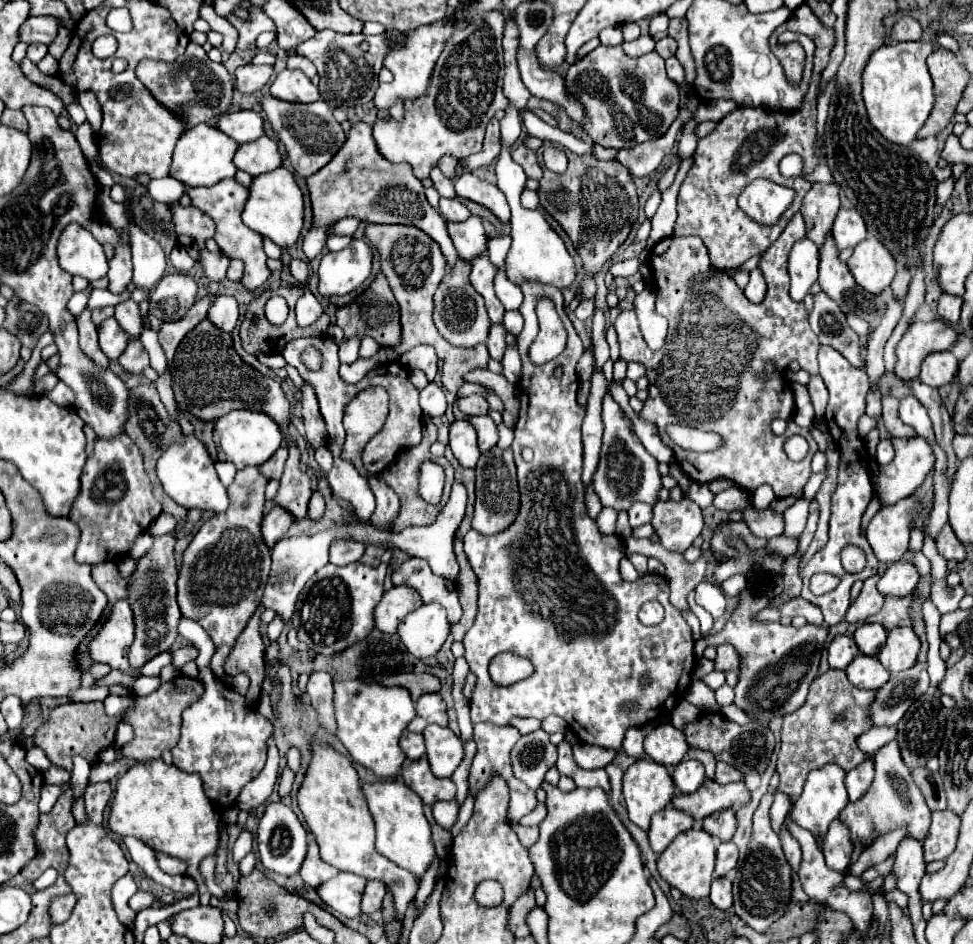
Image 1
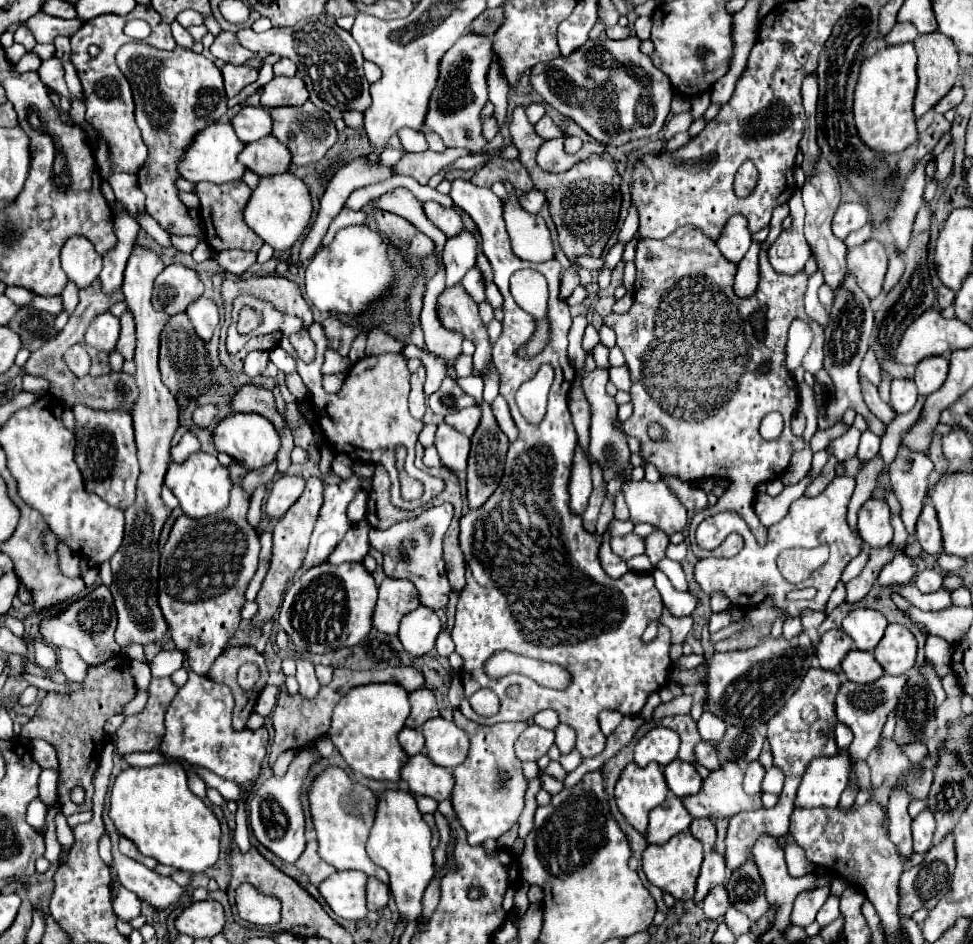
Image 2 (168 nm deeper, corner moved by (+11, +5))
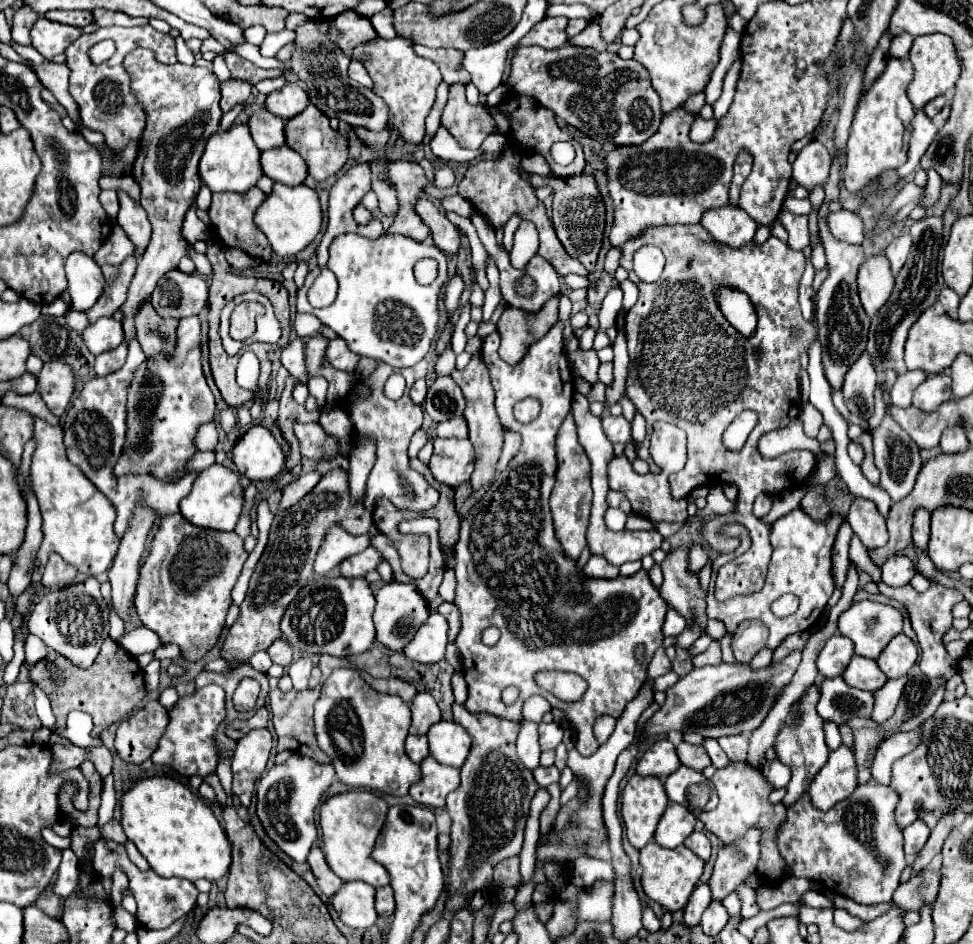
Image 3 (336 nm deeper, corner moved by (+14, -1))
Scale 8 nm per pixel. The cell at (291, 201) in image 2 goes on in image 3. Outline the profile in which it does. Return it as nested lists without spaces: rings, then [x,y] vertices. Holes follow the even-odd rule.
[[[274,184],[272,194],[266,198],[266,202],[258,208],[256,212],[256,224],[260,230],[266,234],[272,250],[278,256],[290,258],[302,252],[308,244],[314,242],[322,228],[322,208],[320,208],[320,198],[316,190],[308,188],[306,184],[302,186],[286,186],[286,184]]]

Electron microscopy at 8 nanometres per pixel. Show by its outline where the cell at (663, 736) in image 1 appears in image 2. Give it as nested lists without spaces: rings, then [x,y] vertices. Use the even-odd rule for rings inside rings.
[[[655,726],[649,730],[635,746],[635,762],[639,766],[647,766],[649,762],[659,762],[667,766],[671,760],[677,758],[679,750],[679,736],[663,726]]]

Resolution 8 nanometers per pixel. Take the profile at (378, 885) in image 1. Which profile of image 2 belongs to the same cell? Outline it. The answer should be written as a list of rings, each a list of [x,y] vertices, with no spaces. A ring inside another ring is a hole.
[[[367,878],[367,908],[381,910],[389,900],[389,886],[379,882],[377,878]]]

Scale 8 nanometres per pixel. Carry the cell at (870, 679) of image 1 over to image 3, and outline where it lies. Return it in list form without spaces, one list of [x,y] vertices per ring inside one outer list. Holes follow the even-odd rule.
[[[854,656],[850,660],[850,664],[844,670],[842,678],[850,686],[860,688],[860,690],[868,690],[868,692],[876,692],[878,688],[882,688],[888,682],[888,678],[884,676],[884,672],[878,668],[876,660],[860,658],[860,656]]]

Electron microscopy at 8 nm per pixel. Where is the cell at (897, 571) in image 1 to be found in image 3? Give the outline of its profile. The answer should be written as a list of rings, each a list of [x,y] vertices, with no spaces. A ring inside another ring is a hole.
[[[894,554],[882,564],[882,582],[888,586],[906,586],[914,574],[916,568],[912,560],[902,554]]]

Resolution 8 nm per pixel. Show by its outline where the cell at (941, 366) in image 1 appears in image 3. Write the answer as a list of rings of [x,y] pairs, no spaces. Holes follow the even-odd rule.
[[[934,374],[928,376],[916,390],[912,398],[912,406],[934,412],[940,404],[952,400],[952,380],[948,374]]]

